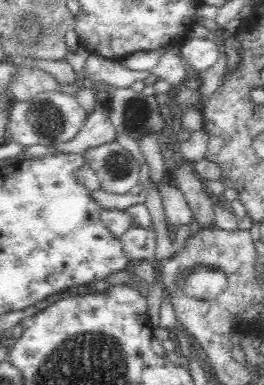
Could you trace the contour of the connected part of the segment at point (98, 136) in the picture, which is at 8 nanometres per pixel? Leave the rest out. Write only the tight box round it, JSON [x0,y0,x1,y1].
[55,105,117,153]

